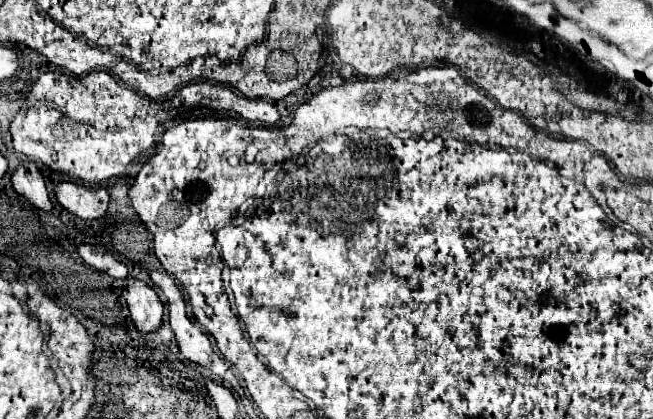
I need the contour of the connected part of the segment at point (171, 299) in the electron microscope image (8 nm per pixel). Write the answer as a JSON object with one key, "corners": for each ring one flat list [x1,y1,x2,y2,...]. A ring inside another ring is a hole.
{"corners":[[151,271,151,281,153,281,153,285,159,287,159,289,163,291,163,295,167,297,167,303,169,303,169,321,171,321,171,329,173,329,173,333,175,333,175,337,177,337,177,345,179,345,181,355,183,355,185,359,189,359,189,361,193,361,193,363,197,363,197,365,209,369,209,371,211,371,215,377,219,377,225,385,229,385,231,389,235,389,235,391,241,395,241,399,245,399,245,393,243,393,243,389,241,389,241,385,239,385,239,379,233,375,229,363,227,363,225,359,221,359,221,357,215,353,215,349,211,347,211,341,209,341,209,337,205,335,205,331,203,331,199,325,195,325,195,323,187,317,187,307,185,307,185,301,183,301,183,293,181,293,181,289,177,287,175,279,173,279,169,273]]}

